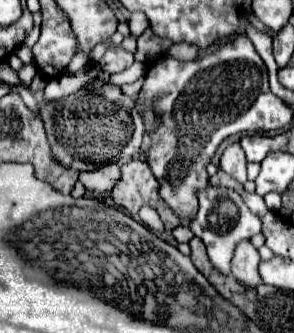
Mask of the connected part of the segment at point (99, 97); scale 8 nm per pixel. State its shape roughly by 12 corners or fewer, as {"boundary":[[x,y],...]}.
{"boundary":[[120,87],[44,101],[54,161],[76,171],[134,157],[142,117]]}

